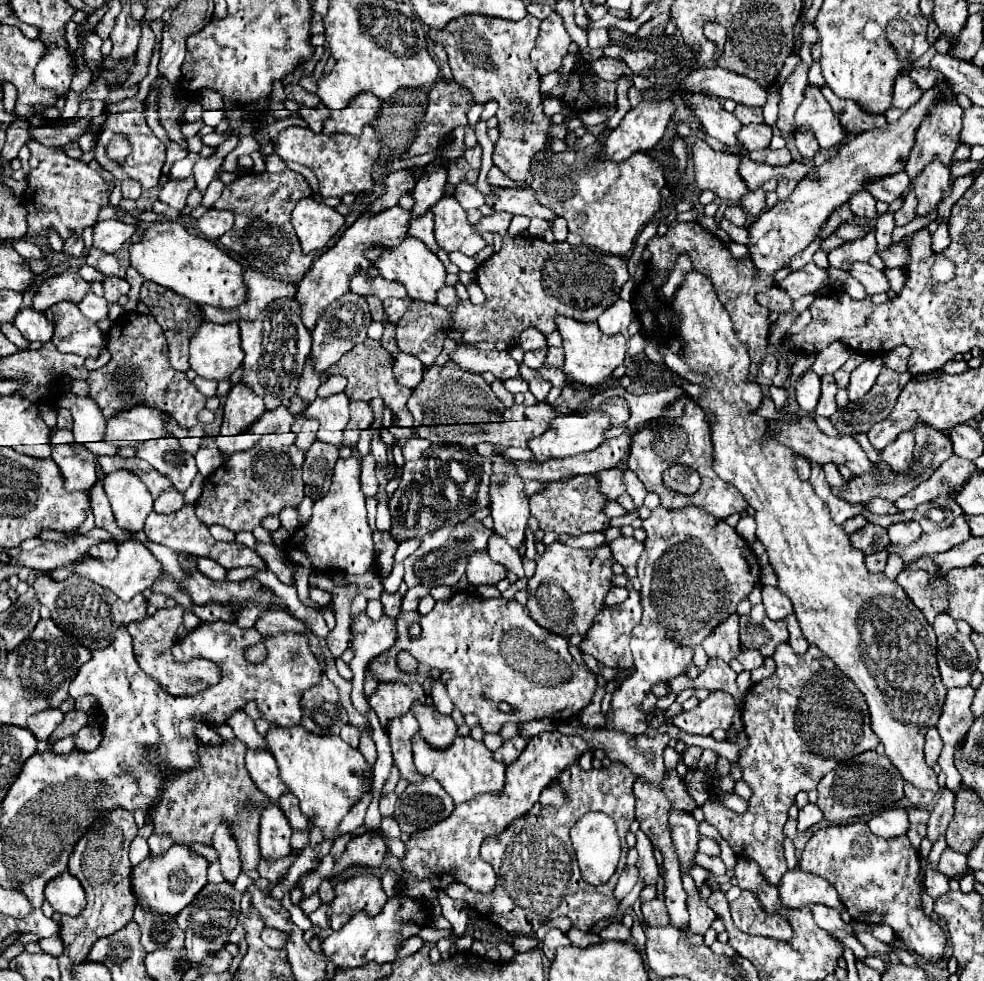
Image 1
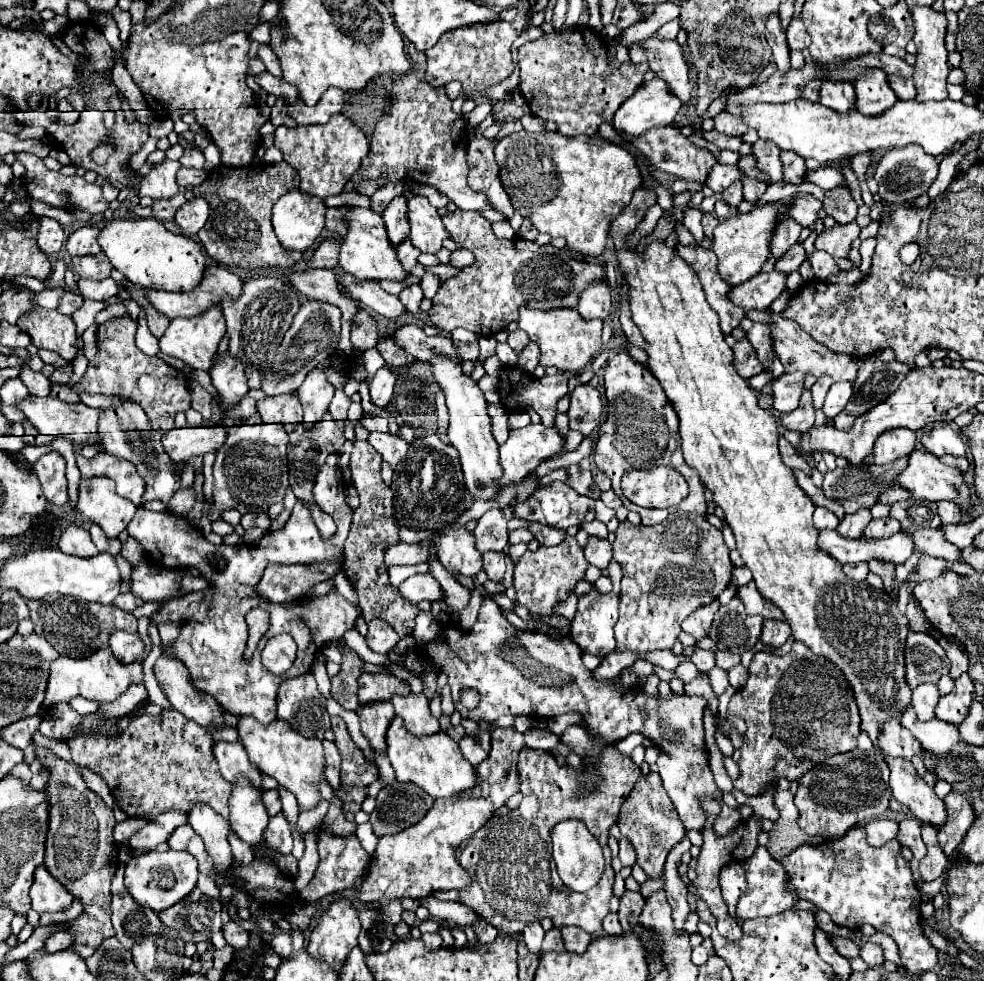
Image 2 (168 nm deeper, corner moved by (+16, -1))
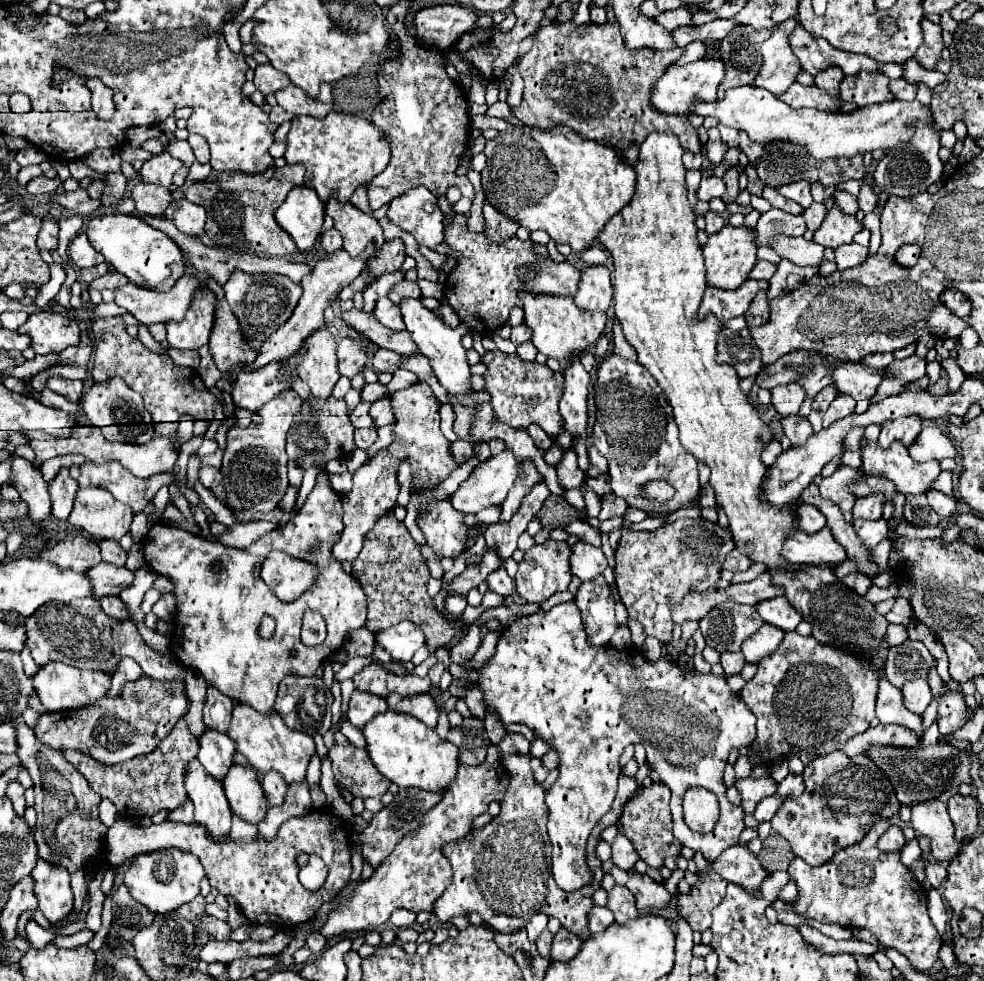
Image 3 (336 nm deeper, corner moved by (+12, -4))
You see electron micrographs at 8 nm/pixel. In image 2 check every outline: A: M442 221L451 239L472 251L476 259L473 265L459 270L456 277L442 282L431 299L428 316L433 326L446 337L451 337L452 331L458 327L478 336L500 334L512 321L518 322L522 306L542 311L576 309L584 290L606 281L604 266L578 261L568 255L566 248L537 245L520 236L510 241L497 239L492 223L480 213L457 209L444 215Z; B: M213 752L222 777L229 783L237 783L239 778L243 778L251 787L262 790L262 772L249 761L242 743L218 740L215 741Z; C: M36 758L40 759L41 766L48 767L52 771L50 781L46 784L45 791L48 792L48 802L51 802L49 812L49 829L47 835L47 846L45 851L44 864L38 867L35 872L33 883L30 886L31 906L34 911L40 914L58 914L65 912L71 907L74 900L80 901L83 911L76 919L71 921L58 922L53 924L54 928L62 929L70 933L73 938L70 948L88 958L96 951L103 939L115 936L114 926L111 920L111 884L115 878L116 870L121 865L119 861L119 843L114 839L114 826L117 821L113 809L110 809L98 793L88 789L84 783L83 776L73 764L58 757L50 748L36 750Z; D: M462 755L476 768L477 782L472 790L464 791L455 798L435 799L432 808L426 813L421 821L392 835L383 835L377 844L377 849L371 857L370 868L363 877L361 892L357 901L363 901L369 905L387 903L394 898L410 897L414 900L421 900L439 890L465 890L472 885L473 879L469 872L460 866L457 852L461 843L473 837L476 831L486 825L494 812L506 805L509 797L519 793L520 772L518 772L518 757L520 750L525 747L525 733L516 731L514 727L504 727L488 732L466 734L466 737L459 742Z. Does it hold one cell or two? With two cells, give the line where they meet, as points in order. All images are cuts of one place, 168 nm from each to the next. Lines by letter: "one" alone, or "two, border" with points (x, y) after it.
A: one
B: one
C: two, border (44, 864), (45, 869), (75, 899)
D: two, border (491, 732), (489, 754), (476, 767)

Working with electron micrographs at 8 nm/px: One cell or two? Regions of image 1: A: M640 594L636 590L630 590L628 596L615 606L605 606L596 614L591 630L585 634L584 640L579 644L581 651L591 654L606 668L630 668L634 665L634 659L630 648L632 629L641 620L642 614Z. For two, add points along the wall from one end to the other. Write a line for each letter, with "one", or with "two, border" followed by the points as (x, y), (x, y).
A: one

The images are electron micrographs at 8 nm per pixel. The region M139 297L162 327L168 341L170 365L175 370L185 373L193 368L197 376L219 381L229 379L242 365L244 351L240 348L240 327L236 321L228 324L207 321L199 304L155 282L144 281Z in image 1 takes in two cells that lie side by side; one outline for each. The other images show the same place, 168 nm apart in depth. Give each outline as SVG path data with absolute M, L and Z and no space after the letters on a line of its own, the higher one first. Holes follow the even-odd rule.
M150 281L143 282L139 297L141 302L149 308L159 326L162 327L165 338L168 341L170 365L179 372L187 372L190 369L190 338L194 333L195 327L200 326L202 321L205 321L200 305L192 302L189 298L176 294L173 290Z
M202 321L195 327L189 344L190 368L197 372L197 376L208 380L229 379L230 375L242 365L244 351L240 348L240 327L236 321L228 324L216 324L210 321Z

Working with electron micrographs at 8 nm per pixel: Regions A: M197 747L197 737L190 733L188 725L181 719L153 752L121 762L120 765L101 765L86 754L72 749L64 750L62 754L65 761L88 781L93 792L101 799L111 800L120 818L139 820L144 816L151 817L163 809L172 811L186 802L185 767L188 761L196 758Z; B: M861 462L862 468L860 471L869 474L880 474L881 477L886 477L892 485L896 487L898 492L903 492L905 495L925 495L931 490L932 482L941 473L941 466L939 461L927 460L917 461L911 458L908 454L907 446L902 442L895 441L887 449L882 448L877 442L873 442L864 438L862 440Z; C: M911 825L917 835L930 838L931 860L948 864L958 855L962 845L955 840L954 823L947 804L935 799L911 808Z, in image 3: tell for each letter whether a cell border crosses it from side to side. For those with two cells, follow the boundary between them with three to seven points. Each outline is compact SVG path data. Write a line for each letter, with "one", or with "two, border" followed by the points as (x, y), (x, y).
A: one
B: one
C: one

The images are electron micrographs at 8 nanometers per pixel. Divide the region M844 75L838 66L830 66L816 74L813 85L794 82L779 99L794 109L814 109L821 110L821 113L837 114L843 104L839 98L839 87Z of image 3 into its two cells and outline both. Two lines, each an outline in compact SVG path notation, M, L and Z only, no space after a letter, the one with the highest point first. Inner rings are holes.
M830 66L816 74L813 85L824 90L830 96L839 97L840 82L844 79L844 75L838 66Z
M798 81L791 84L779 99L794 109L814 109L831 114L839 113L843 104L839 97L828 95L816 85L805 86Z

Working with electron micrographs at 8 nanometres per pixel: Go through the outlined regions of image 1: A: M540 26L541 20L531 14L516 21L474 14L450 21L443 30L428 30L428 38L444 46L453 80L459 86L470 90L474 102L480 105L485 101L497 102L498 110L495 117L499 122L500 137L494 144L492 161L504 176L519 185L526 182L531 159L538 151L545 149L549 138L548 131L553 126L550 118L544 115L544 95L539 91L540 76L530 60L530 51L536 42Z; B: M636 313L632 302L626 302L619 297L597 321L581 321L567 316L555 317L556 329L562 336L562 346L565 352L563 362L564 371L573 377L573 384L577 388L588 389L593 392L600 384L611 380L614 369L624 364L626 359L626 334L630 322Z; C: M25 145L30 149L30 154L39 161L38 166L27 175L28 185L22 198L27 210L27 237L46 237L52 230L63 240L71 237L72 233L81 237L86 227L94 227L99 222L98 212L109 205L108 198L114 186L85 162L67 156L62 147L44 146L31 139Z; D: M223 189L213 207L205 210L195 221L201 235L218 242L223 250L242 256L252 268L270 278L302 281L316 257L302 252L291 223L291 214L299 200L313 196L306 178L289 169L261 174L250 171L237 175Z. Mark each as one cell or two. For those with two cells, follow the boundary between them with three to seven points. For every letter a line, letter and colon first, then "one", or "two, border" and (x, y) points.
A: one
B: two, border (597, 321), (596, 324), (603, 333), (622, 332), (625, 334)
C: one
D: two, border (213, 207), (227, 209), (233, 215), (231, 227), (218, 241)

